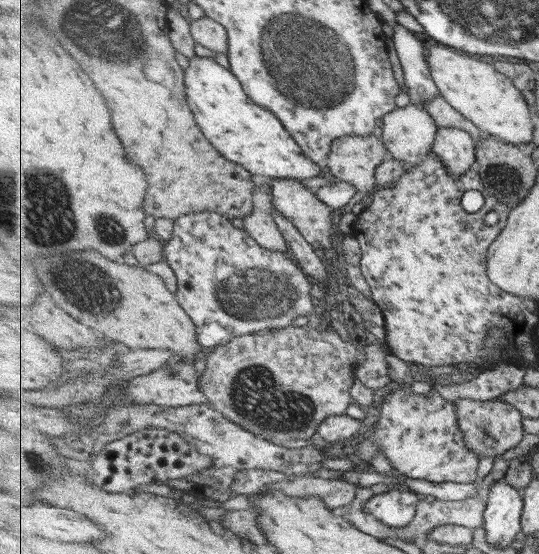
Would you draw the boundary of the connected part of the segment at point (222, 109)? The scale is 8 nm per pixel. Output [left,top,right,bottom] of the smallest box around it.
[185,56,323,179]

